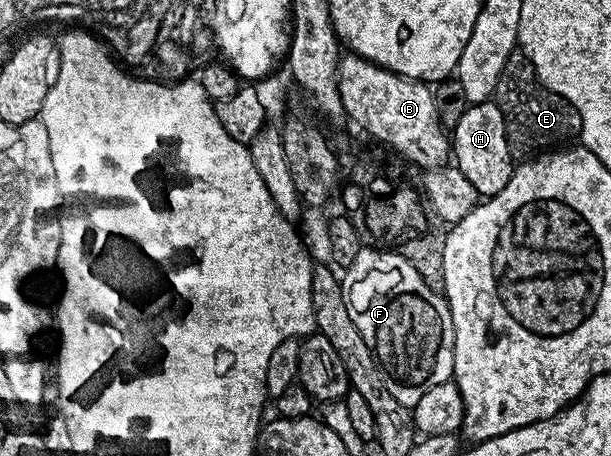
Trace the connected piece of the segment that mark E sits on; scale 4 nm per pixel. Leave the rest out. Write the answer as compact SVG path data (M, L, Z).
M516 51L504 63L504 71L500 71L500 83L496 83L496 91L493 100L500 107L504 115L504 127L508 135L508 147L510 155L515 159L529 159L535 155L541 155L547 151L557 150L579 136L582 131L582 116L576 111L574 102L564 99L556 91L552 91L549 85L545 85L536 75L536 67L524 56L521 51Z

